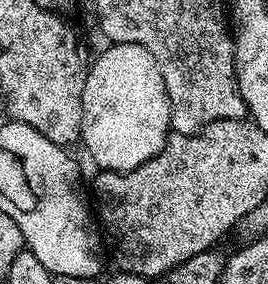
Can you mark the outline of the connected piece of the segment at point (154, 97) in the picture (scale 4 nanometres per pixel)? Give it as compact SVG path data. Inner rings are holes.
M110 44L86 69L80 144L108 172L132 172L148 162L170 135L170 99L156 58L139 44Z

